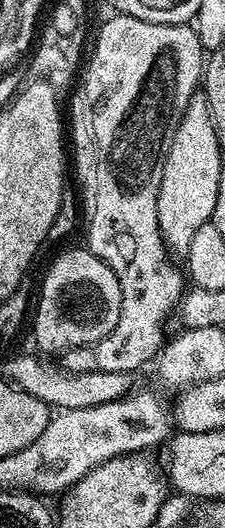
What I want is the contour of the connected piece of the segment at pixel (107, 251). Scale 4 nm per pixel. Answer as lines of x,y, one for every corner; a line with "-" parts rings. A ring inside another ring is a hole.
111,16
96,35
96,48
87,56
79,76
80,88
72,95
70,119
70,155
76,158
76,179
80,182
78,199
82,204
82,227
88,230
87,250
110,265
122,289
118,325
106,337
87,347
63,352
66,371
123,371
136,373
143,363
151,364
166,343
164,322
173,318
186,290
186,275
172,264
173,256
164,245
158,221
158,193
166,153
174,133
186,113
188,103
197,94
206,66
206,49
195,30
183,23
151,23
138,17

